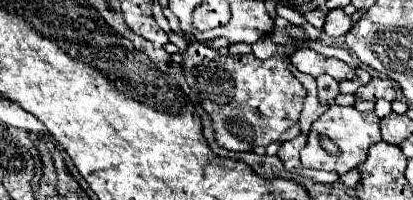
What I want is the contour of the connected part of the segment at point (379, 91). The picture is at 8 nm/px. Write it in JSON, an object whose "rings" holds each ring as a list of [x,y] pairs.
{"rings":[[[374,76],[368,84],[362,84],[362,86],[356,90],[354,96],[356,96],[358,100],[372,100],[372,102],[376,102],[376,100],[380,100],[380,98],[384,98],[384,100],[388,100],[388,102],[396,100],[396,92],[394,92],[390,80],[382,80],[382,78],[376,78],[376,76]]]}

